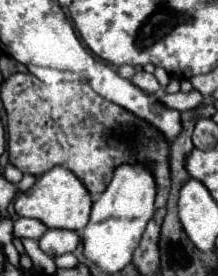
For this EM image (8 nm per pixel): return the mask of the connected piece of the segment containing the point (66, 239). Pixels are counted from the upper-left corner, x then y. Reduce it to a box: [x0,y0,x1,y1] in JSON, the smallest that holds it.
[39,230,81,256]

